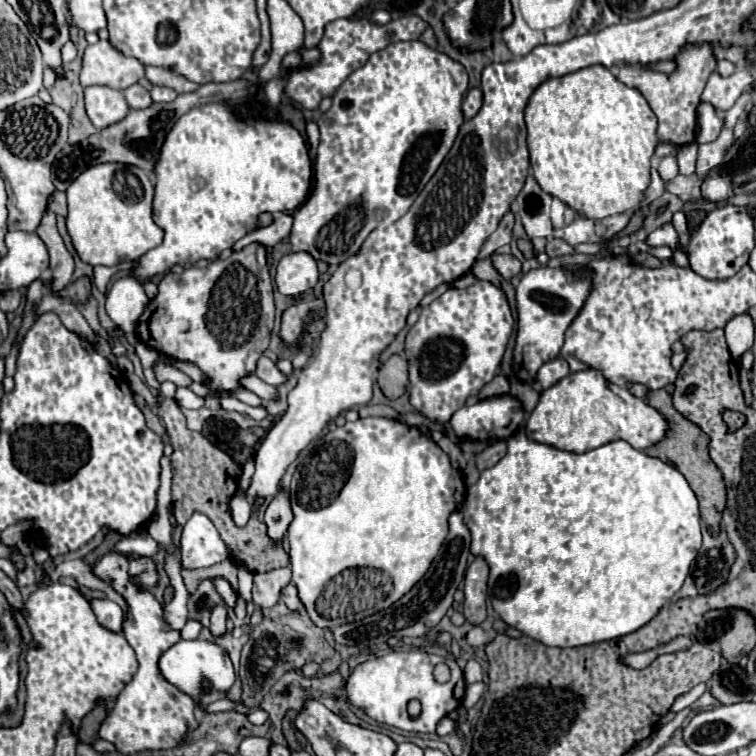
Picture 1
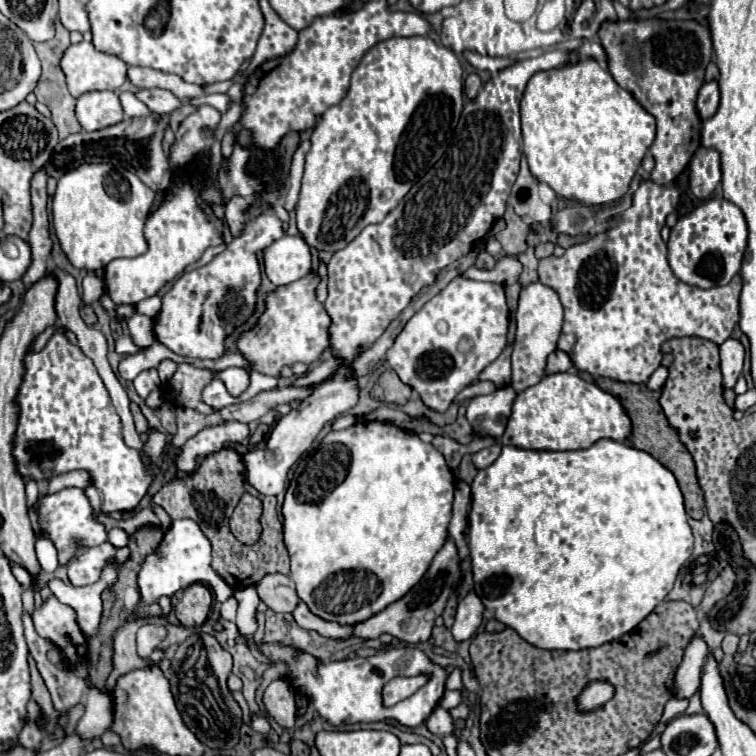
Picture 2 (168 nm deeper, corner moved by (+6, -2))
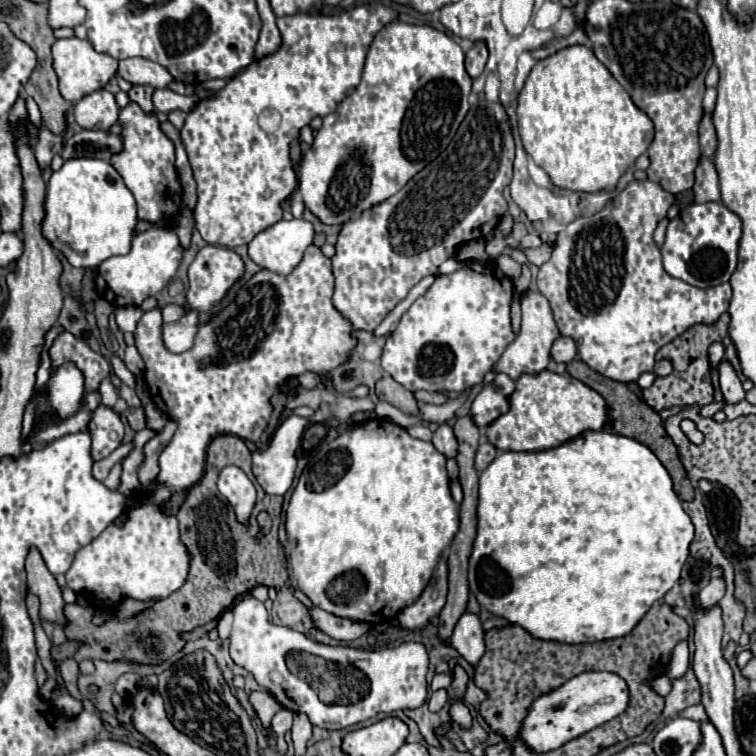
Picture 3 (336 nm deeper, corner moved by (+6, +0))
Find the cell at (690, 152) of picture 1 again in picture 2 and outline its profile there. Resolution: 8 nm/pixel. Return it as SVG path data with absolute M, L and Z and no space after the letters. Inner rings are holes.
M652 180L642 182L634 192L632 206L616 216L618 226L590 238L584 244L568 248L560 258L548 256L540 260L540 282L554 288L564 306L564 326L558 340L558 350L572 358L578 372L588 372L592 376L618 382L648 382L652 372L662 364L660 346L666 340L698 336L720 345L732 334L734 324L740 320L740 274L736 274L730 284L708 290L684 284L674 276L668 264L668 246L660 238L660 230L666 222L666 216L676 208L678 196L676 184L656 184Z

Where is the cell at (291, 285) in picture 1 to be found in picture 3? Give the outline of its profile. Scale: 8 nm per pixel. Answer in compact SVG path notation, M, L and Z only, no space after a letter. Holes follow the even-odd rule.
M278 220L258 232L248 244L248 256L260 268L278 274L290 274L302 260L304 250L312 244L314 228L308 220Z

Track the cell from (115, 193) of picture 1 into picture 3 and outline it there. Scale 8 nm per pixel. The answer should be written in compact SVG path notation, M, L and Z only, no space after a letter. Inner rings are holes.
M72 158L66 160L58 172L52 172L46 184L46 198L44 198L44 220L42 220L42 234L50 242L50 246L66 256L72 266L78 268L96 268L110 256L126 254L130 250L132 234L136 228L136 200L134 194L124 186L120 174L112 168L112 164L96 158Z

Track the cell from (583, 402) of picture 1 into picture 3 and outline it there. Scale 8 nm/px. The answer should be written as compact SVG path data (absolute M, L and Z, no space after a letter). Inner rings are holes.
M542 370L540 374L522 374L516 380L516 388L508 402L510 410L486 428L488 442L504 452L536 452L556 448L586 430L602 430L606 422L604 398L568 374L562 376L548 370Z

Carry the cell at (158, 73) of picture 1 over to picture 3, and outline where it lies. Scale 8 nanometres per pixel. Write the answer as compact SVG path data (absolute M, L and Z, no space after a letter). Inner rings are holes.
M146 58L120 60L118 74L130 84L148 84L152 88L166 88L172 82L172 76L164 66Z

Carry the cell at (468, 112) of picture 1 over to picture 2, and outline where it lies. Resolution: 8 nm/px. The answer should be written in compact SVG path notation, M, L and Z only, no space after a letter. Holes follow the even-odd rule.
M470 74L468 78L466 78L466 82L464 82L464 92L466 92L466 98L468 100L474 100L474 96L478 94L478 90L480 90L480 76L476 76L476 74Z

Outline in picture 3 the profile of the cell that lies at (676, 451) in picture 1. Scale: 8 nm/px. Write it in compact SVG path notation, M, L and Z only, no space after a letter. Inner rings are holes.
M574 358L572 362L566 364L566 372L584 382L586 386L590 386L592 390L596 390L604 400L606 400L606 408L608 408L608 418L610 418L610 424L612 424L612 430L618 432L618 434L624 434L624 436L630 436L630 438L638 438L642 444L646 444L656 456L658 460L664 464L664 468L668 470L672 482L674 482L674 490L678 494L680 500L692 500L694 498L694 488L684 472L684 466L682 462L678 460L678 450L672 442L672 438L666 434L664 430L664 424L658 416L658 412L654 412L640 396L640 390L634 386L634 384L622 384L622 382L616 382L616 380L610 380L610 378L604 378L602 374L596 374L596 370L592 370L588 364L584 364L580 358Z

